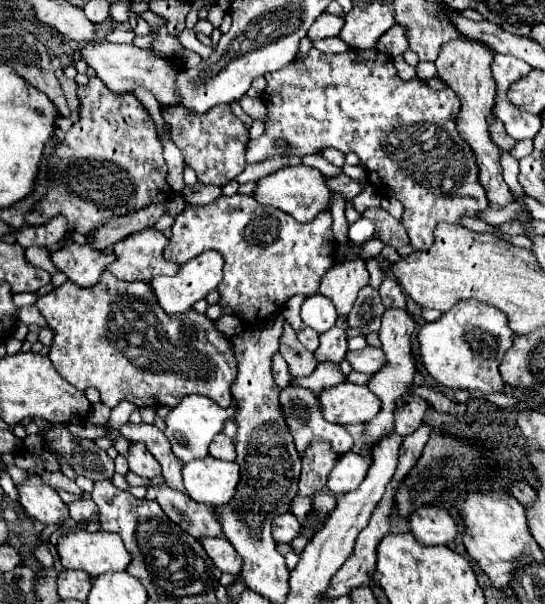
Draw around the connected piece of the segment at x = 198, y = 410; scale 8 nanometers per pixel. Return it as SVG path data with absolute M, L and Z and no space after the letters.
M191 394L191 396L185 396L181 400L181 404L177 404L171 410L171 414L167 416L167 420L165 420L165 424L167 424L165 436L171 442L171 448L177 454L177 458L181 458L181 464L185 464L185 462L209 456L209 450L207 450L209 444L213 442L213 438L217 434L223 432L225 422L235 420L235 416L237 416L237 406L235 404L231 404L229 408L221 408L221 406L217 406L217 402L213 402L213 400L205 398L205 396Z

